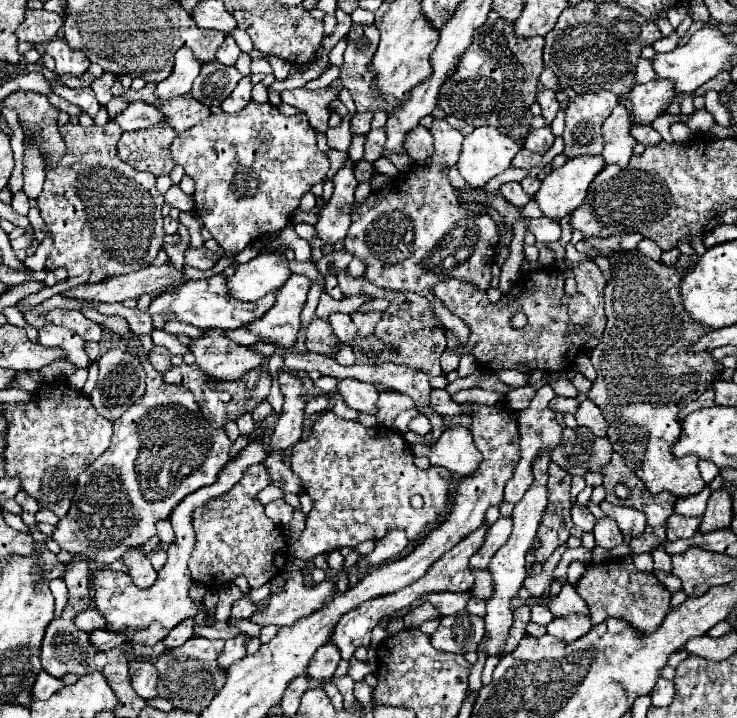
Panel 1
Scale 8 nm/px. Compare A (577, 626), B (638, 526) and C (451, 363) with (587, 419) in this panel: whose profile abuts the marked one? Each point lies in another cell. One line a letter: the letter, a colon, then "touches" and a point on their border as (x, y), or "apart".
A: apart
B: apart
C: apart

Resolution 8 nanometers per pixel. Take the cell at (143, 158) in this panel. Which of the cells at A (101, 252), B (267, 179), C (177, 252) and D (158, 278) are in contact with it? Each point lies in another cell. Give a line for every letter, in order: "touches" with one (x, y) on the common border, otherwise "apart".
A: touches (129, 163)
B: touches (170, 150)
C: apart
D: apart

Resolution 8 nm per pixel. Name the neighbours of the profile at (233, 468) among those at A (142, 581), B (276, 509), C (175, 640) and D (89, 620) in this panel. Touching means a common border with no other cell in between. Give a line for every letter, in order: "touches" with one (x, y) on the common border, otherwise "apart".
A: touches (141, 587)
B: apart
C: touches (176, 625)
D: touches (102, 615)

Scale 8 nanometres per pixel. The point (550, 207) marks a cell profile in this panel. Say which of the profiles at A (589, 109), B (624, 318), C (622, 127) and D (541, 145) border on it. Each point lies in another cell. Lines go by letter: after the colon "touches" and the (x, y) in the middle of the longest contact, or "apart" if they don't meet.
A: touches (584, 155)
B: apart
C: touches (604, 159)
D: apart

